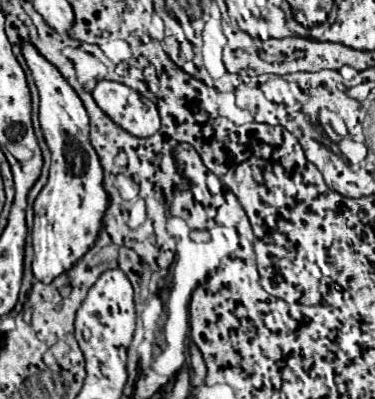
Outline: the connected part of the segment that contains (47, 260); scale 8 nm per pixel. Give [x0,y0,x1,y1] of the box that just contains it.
[23,42,109,284]

